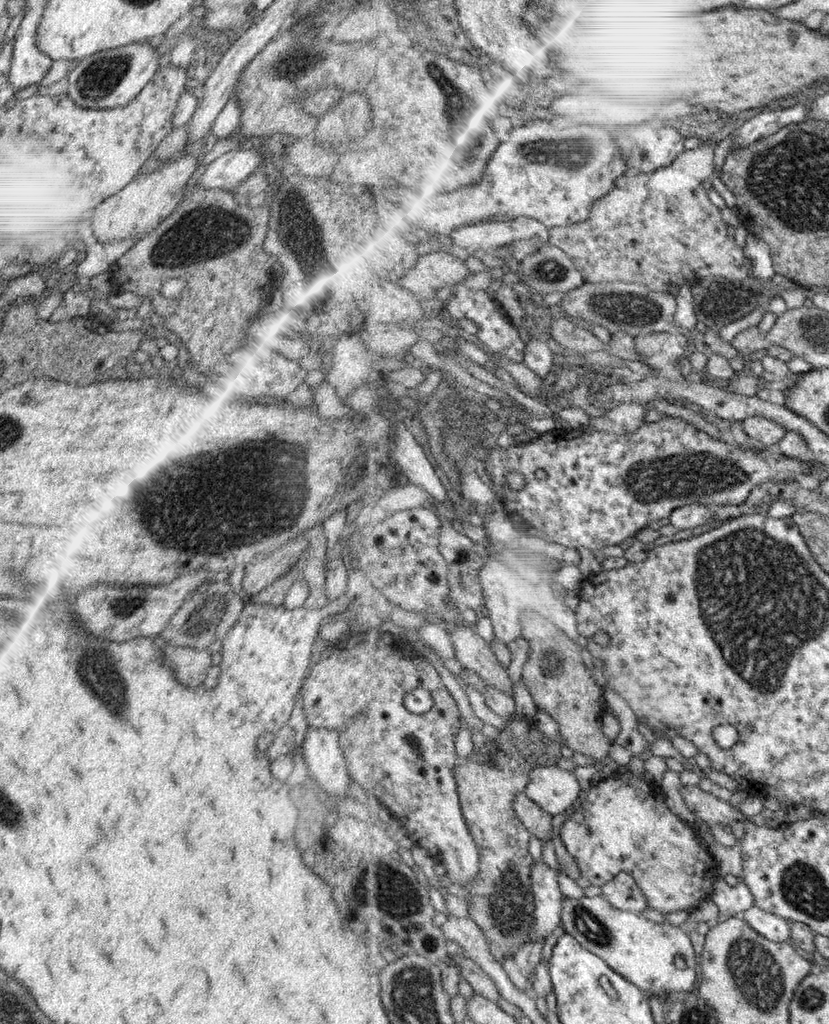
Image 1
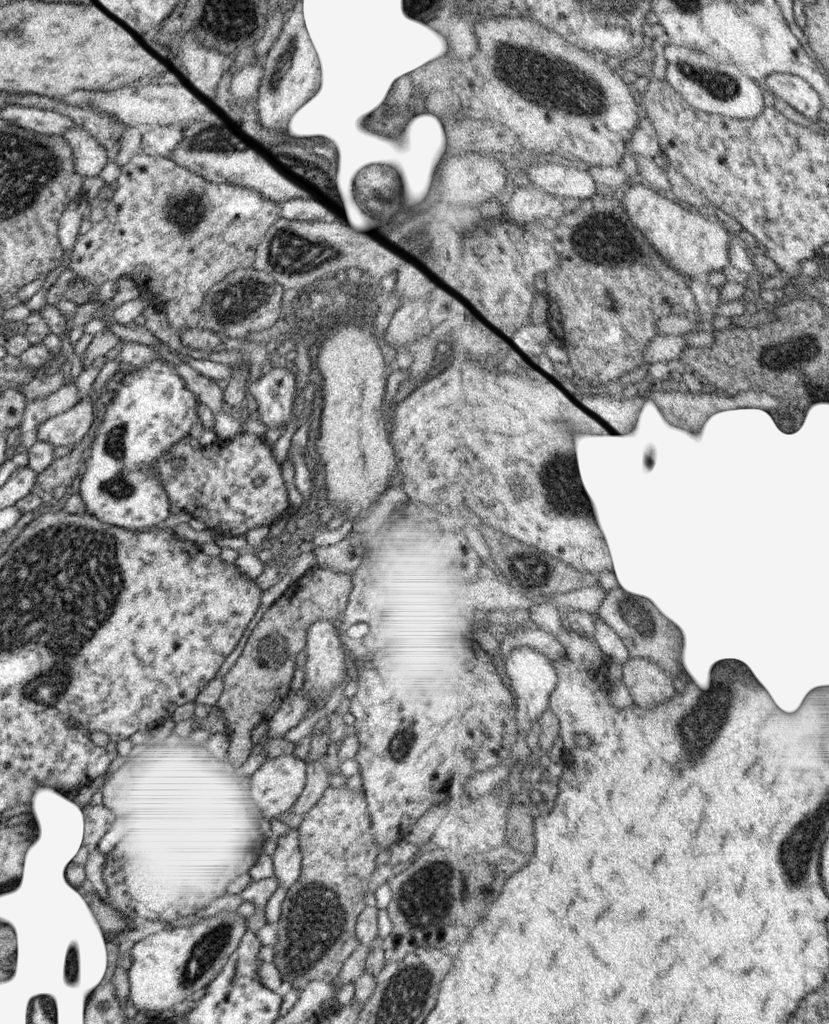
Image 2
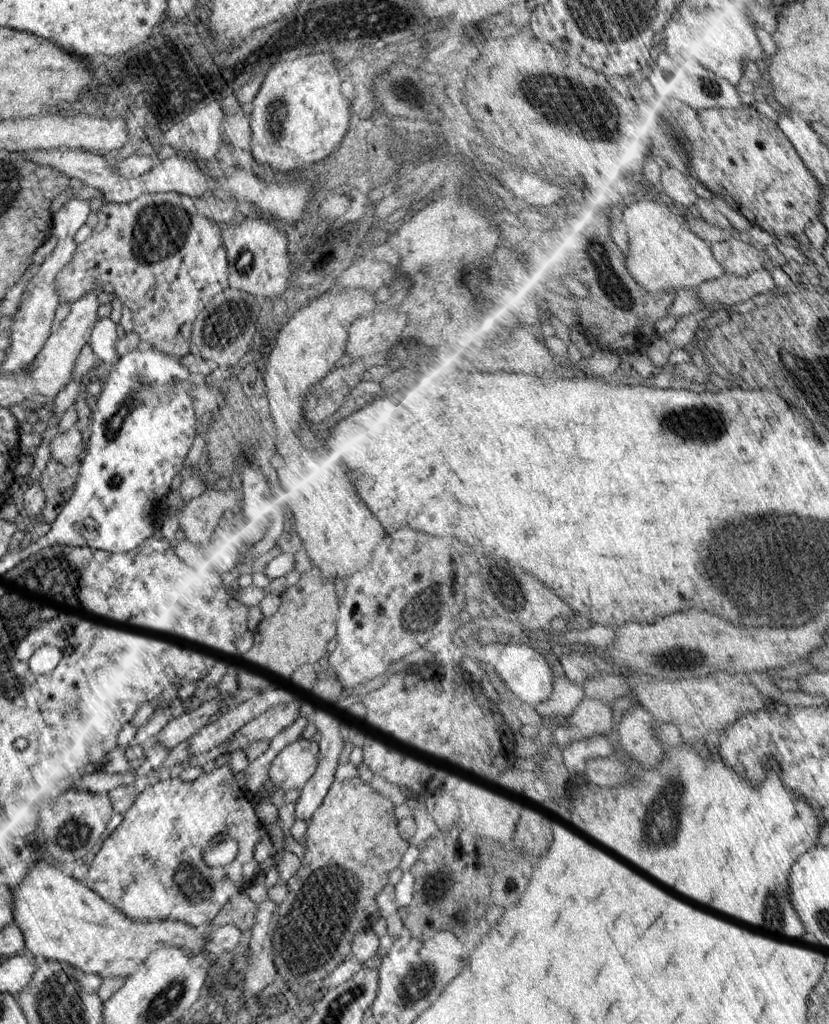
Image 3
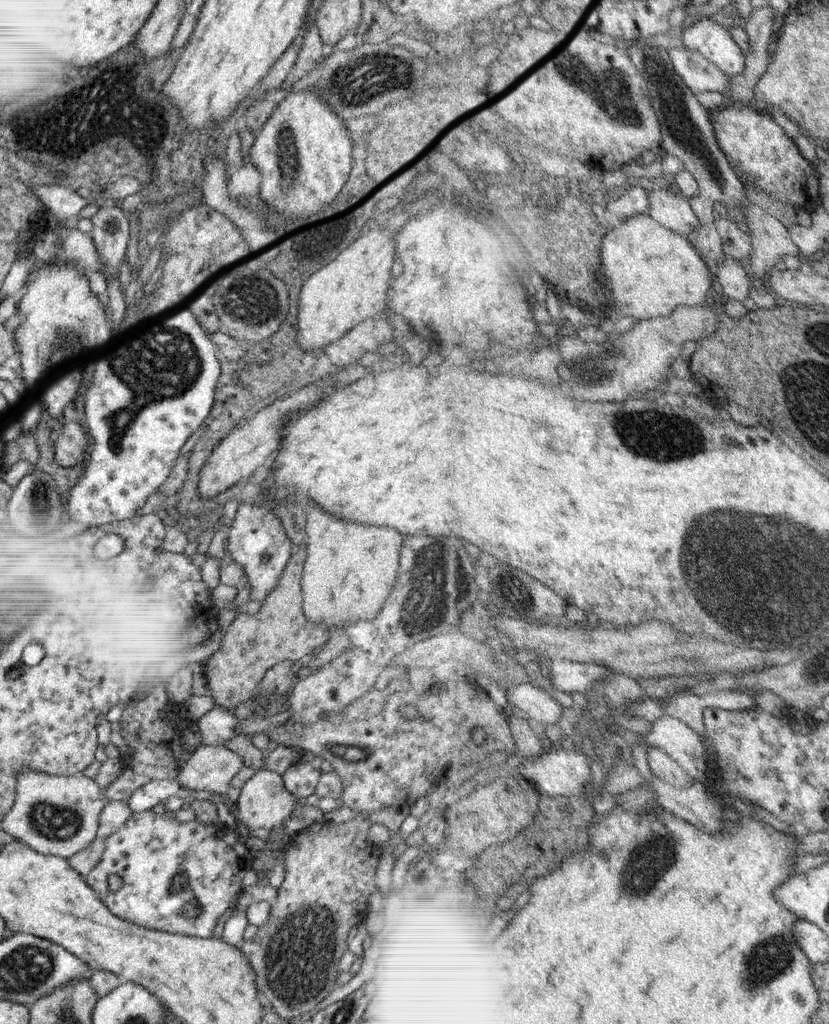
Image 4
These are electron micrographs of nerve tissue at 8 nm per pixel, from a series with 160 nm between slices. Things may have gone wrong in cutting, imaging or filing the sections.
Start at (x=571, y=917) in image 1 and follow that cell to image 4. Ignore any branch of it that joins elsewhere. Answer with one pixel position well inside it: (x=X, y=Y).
(x=131, y=1018)

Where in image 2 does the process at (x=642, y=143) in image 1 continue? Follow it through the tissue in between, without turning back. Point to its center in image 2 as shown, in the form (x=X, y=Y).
(x=160, y=141)

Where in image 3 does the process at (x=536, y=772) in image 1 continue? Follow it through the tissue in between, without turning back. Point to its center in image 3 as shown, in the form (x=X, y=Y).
(x=295, y=766)

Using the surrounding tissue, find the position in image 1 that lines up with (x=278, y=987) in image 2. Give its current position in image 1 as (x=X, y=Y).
(x=549, y=993)

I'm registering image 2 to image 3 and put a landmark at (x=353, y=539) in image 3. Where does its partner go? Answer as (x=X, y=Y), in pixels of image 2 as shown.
(x=365, y=529)

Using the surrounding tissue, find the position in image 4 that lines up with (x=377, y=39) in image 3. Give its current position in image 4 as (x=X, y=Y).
(x=384, y=30)

